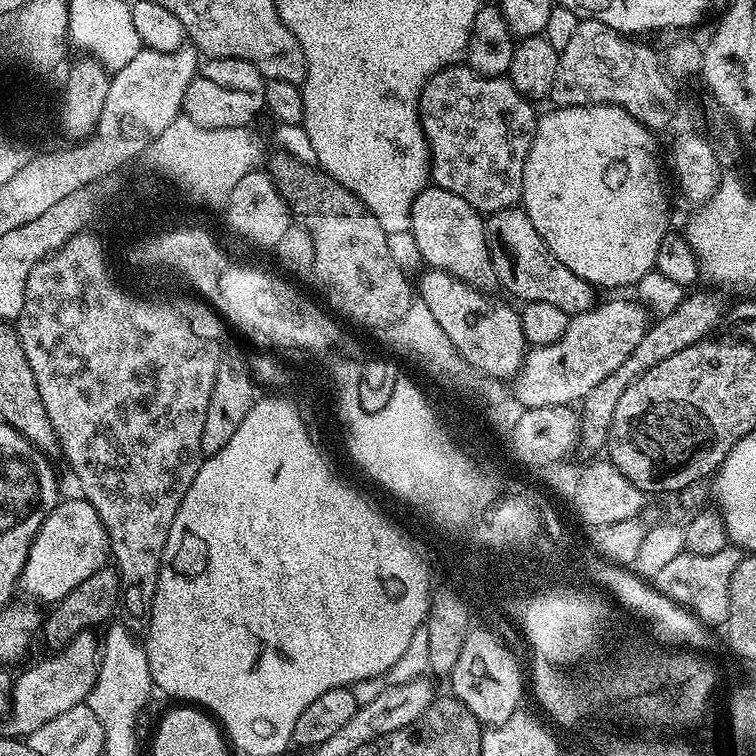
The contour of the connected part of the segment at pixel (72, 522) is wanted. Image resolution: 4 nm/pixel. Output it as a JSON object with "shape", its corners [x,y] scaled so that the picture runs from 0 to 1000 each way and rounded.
{"shape":[[[85,659],[56,690],[45,717],[32,734],[32,749],[26,753],[24,772],[29,783],[32,778],[33,786],[37,787],[33,790],[54,800],[69,802],[87,791],[106,770],[118,765],[119,759],[142,747],[144,741],[143,708],[124,669],[119,669],[119,664],[110,659]]]}

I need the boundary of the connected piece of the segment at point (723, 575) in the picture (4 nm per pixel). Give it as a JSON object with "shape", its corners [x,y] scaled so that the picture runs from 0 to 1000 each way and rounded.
{"shape":[[[972,722],[950,728],[950,733],[918,733],[905,729],[897,738],[882,738],[866,753],[865,774],[881,791],[910,804],[938,828],[958,828],[966,807],[966,765],[983,741],[983,729]]]}

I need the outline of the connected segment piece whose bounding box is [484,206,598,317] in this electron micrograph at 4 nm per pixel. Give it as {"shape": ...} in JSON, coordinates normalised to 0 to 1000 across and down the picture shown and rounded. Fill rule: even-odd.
{"shape":[[[692,274],[649,282],[640,298],[640,307],[646,311],[646,335],[651,339],[656,370],[667,374],[688,399],[728,399],[738,405],[738,410],[750,413],[753,419],[766,413],[779,413],[790,401],[790,382],[765,368],[754,352],[743,352],[743,347],[733,341],[728,325],[722,325],[717,310],[706,304],[706,294],[701,294]]]}

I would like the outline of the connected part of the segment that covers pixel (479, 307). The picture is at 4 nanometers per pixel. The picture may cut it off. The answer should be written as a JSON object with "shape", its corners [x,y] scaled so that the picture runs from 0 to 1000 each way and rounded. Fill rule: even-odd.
{"shape":[[[567,353],[553,370],[553,397],[567,407],[595,452],[623,488],[642,499],[676,504],[693,483],[696,451],[688,414],[667,397],[649,392],[649,385],[597,365],[579,354]]]}

